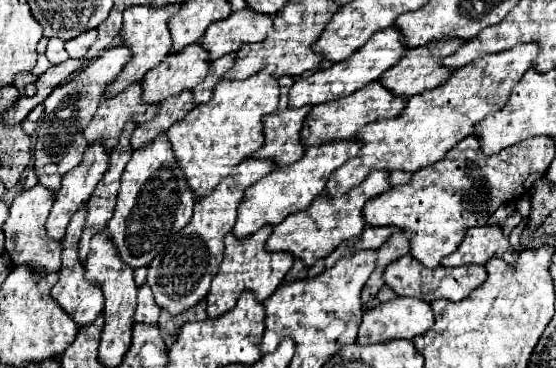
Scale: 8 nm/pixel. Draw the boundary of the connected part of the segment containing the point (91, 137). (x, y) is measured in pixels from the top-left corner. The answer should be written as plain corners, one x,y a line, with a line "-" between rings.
137,81
135,85
131,85
131,89
125,89
123,93
117,93
115,97
105,99
83,133
87,141
95,143
103,139
103,145
111,151
117,145
117,139
127,121
135,121
135,123
151,121
157,113
159,103
143,105
141,91
143,91
143,85
141,81

